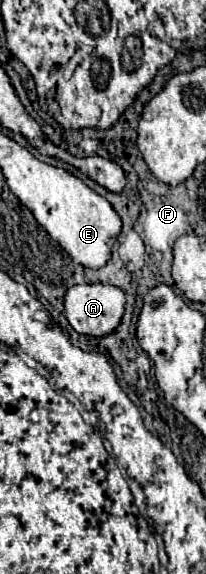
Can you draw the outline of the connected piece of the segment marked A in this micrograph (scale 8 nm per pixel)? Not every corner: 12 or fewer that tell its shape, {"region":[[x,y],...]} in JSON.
{"region":[[77,284],[65,316],[79,334],[107,336],[125,312],[109,284]]}

